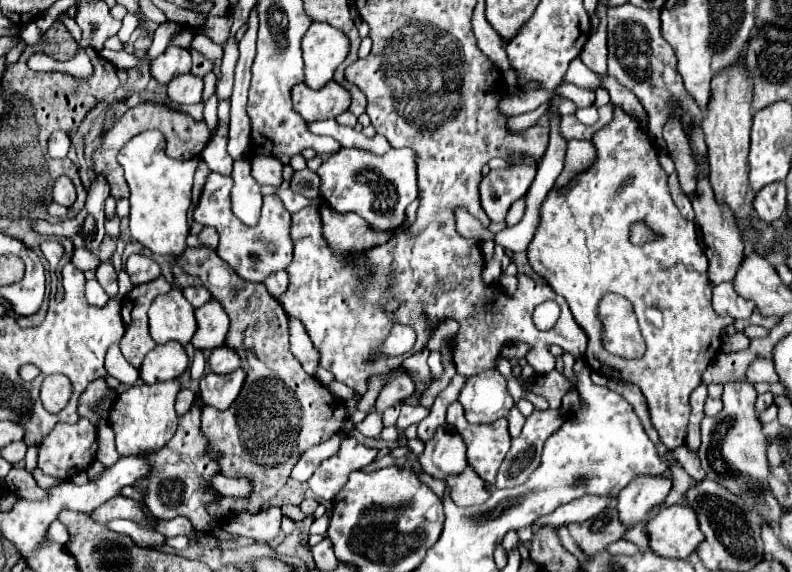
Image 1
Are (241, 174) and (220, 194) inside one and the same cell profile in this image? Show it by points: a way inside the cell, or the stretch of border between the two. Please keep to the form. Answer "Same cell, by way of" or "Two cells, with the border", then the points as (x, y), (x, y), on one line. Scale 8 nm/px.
Two cells, with the border (231, 176), (233, 180), (232, 210), (244, 224), (255, 226), (258, 223), (263, 206), (263, 197)

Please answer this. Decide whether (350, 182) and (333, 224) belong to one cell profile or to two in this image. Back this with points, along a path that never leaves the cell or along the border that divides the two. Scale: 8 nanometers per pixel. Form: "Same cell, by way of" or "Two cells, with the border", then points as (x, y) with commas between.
Two cells, with the border (322, 200), (325, 200), (336, 212), (355, 212), (358, 216), (364, 218), (374, 230), (386, 231), (392, 234)

